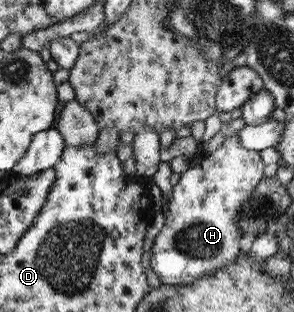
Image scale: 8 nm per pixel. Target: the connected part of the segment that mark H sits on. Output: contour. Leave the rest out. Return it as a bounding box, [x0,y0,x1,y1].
[150,135,265,285]

